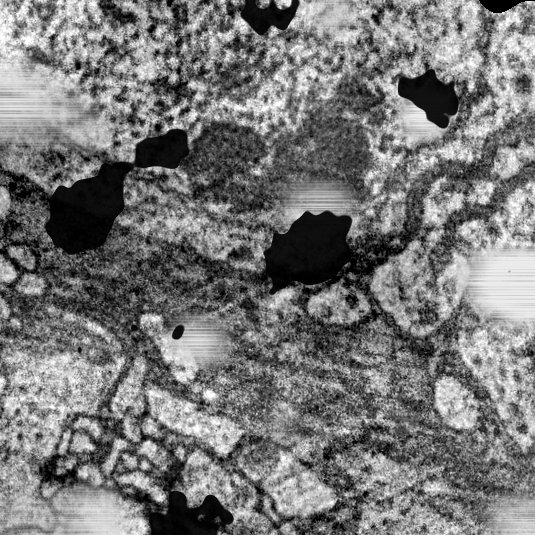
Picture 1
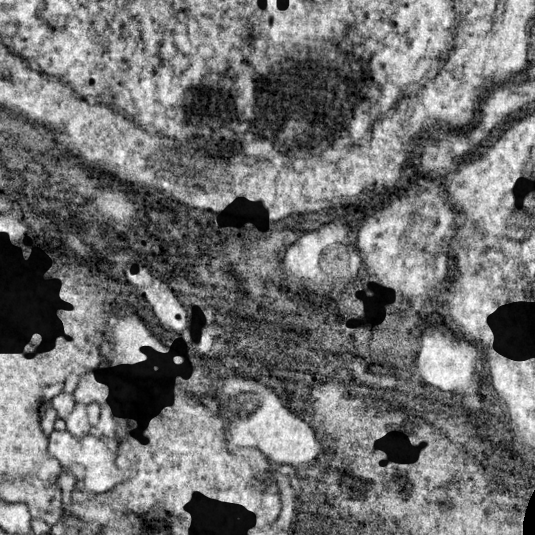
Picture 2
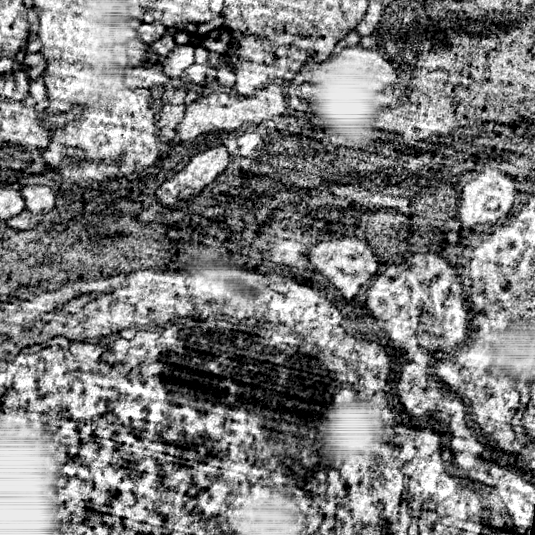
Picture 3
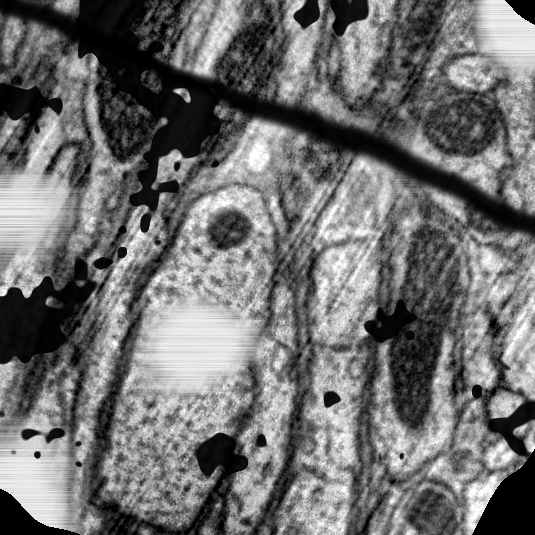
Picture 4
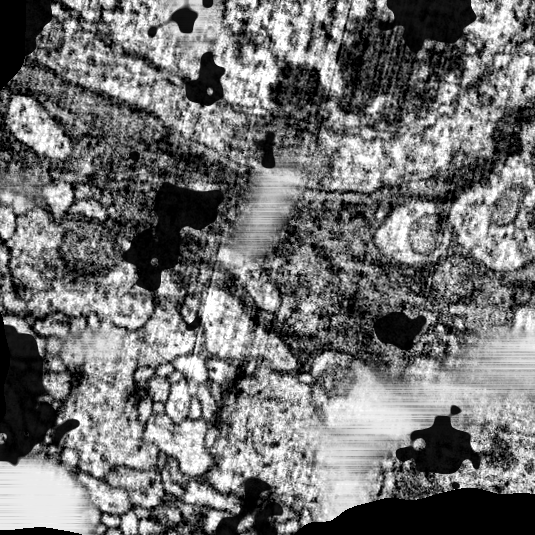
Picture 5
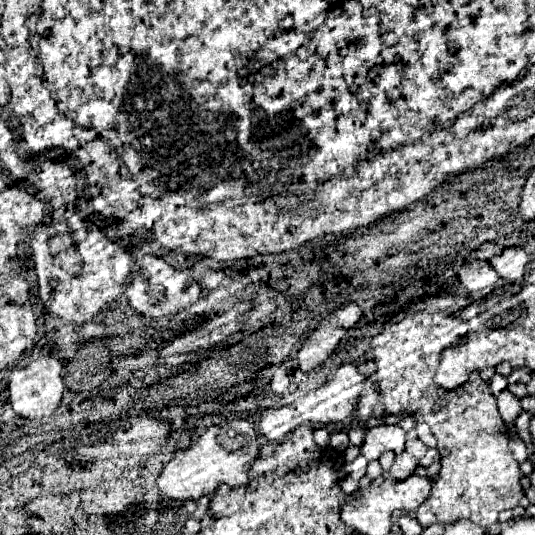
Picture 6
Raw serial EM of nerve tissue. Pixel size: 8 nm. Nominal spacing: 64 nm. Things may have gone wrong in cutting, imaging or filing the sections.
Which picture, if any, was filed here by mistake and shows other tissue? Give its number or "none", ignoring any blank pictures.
4

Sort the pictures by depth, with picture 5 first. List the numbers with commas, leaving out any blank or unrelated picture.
5, 2, 6, 3, 1

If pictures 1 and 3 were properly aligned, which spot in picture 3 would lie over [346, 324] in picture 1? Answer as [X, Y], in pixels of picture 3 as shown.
[357, 249]

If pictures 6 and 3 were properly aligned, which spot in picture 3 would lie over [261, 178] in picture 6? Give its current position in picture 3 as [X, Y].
[221, 344]

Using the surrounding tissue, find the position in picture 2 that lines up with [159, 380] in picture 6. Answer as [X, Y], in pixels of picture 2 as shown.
[323, 344]

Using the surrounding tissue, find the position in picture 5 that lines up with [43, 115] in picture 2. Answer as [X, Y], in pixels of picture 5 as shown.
[129, 98]

